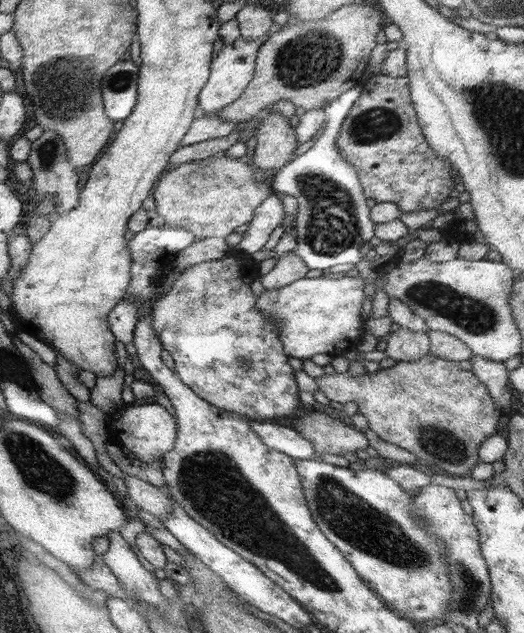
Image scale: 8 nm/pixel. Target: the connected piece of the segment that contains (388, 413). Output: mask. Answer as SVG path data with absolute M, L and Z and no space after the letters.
M433 354L415 362L398 362L365 376L335 372L315 380L330 400L356 402L358 412L383 440L412 452L427 465L442 468L451 476L465 476L483 461L483 445L497 434L503 413L475 373L463 370L458 362Z

